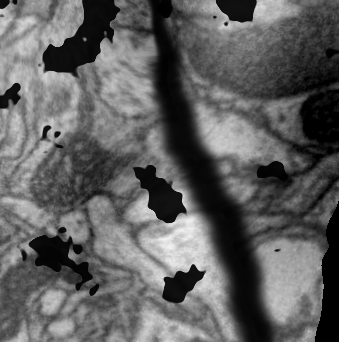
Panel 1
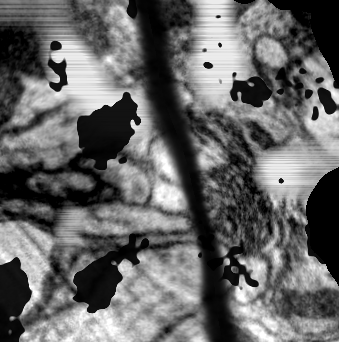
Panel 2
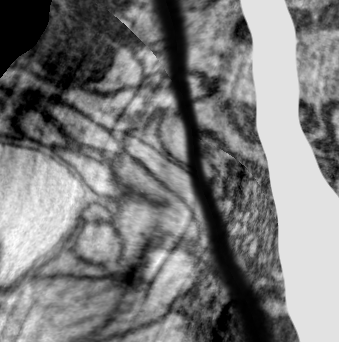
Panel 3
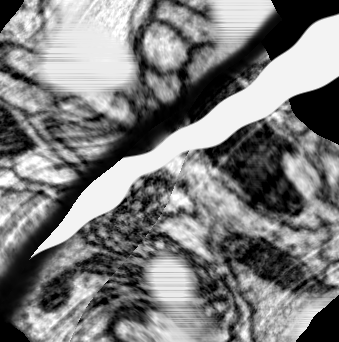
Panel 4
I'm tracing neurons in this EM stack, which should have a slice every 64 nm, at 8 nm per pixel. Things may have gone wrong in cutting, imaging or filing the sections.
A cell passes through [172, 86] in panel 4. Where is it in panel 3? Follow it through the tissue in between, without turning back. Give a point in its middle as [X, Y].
[97, 213]

